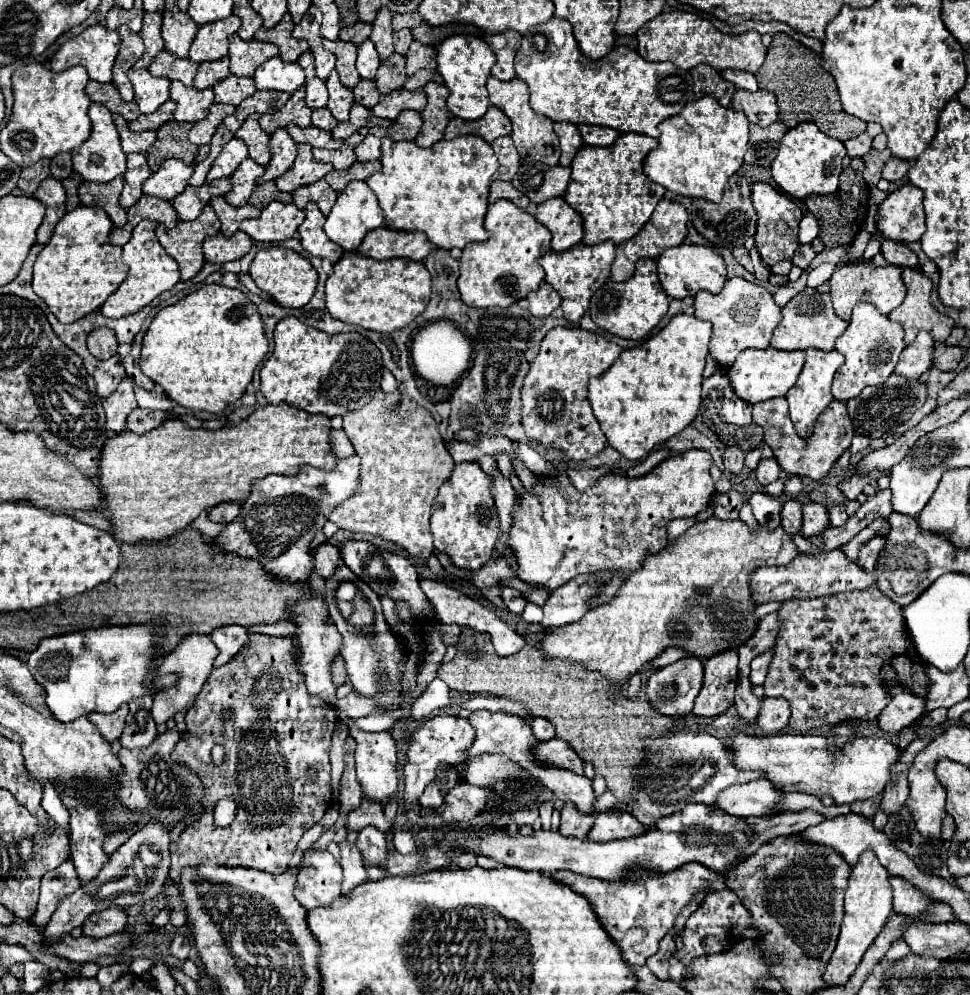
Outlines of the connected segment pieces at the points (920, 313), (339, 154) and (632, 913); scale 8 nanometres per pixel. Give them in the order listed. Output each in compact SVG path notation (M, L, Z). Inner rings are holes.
M902 269L902 279L906 285L906 299L888 315L888 319L904 327L904 345L912 343L920 331L928 331L934 341L944 343L954 327L954 321L940 315L930 305L932 281L914 269Z
M360 129L356 131L354 135L350 135L344 145L336 151L330 151L330 149L314 149L314 159L316 161L326 161L326 163L332 163L334 169L348 169L354 161L356 161L356 155L354 155L354 147L366 137L368 129Z
M688 863L666 875L634 871L622 881L602 881L576 875L572 871L558 871L554 879L570 885L594 905L602 927L608 931L608 935L612 935L630 965L644 965L646 959L658 951L660 939L674 929L678 913L686 909L696 895L708 895L710 889L728 889L724 883L724 875L708 871L708 867L700 867L700 863Z

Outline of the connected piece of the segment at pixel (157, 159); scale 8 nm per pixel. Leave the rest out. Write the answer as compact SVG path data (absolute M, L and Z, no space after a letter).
M172 119L156 131L156 135L158 135L156 143L152 147L148 147L148 151L146 151L152 173L158 171L166 159L180 159L188 165L194 165L198 147L188 141L190 129L192 129L190 123L180 123L180 121Z

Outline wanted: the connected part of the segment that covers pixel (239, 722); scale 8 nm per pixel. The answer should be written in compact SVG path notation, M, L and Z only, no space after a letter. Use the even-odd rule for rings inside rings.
M252 633L250 641L236 653L236 657L232 657L226 665L212 669L194 705L196 707L190 707L186 713L188 729L180 743L174 747L172 757L180 763L186 763L202 779L206 789L206 815L198 819L198 823L192 823L188 829L184 829L178 843L170 845L170 877L174 887L178 889L178 877L186 869L184 861L216 861L226 865L228 859L238 857L240 865L246 869L260 869L274 875L288 871L288 863L298 847L298 841L312 825L322 819L332 801L330 747L332 733L338 727L336 709L322 699L308 695L304 675L298 671L296 643L292 643L292 637L270 637L262 633ZM226 707L232 709L232 717L226 723L218 723L218 713ZM218 743L224 745L226 757L220 767L214 767L210 761L210 749ZM308 767L318 769L318 779L314 783L304 779ZM224 797L232 797L238 803L238 813L230 827L220 829L212 819L212 809Z

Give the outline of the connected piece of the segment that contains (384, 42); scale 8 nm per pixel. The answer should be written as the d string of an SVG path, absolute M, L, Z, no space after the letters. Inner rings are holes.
M382 7L376 15L376 21L372 23L372 35L370 41L376 45L376 51L380 59L388 59L394 53L394 43L392 43L392 11L388 7Z

